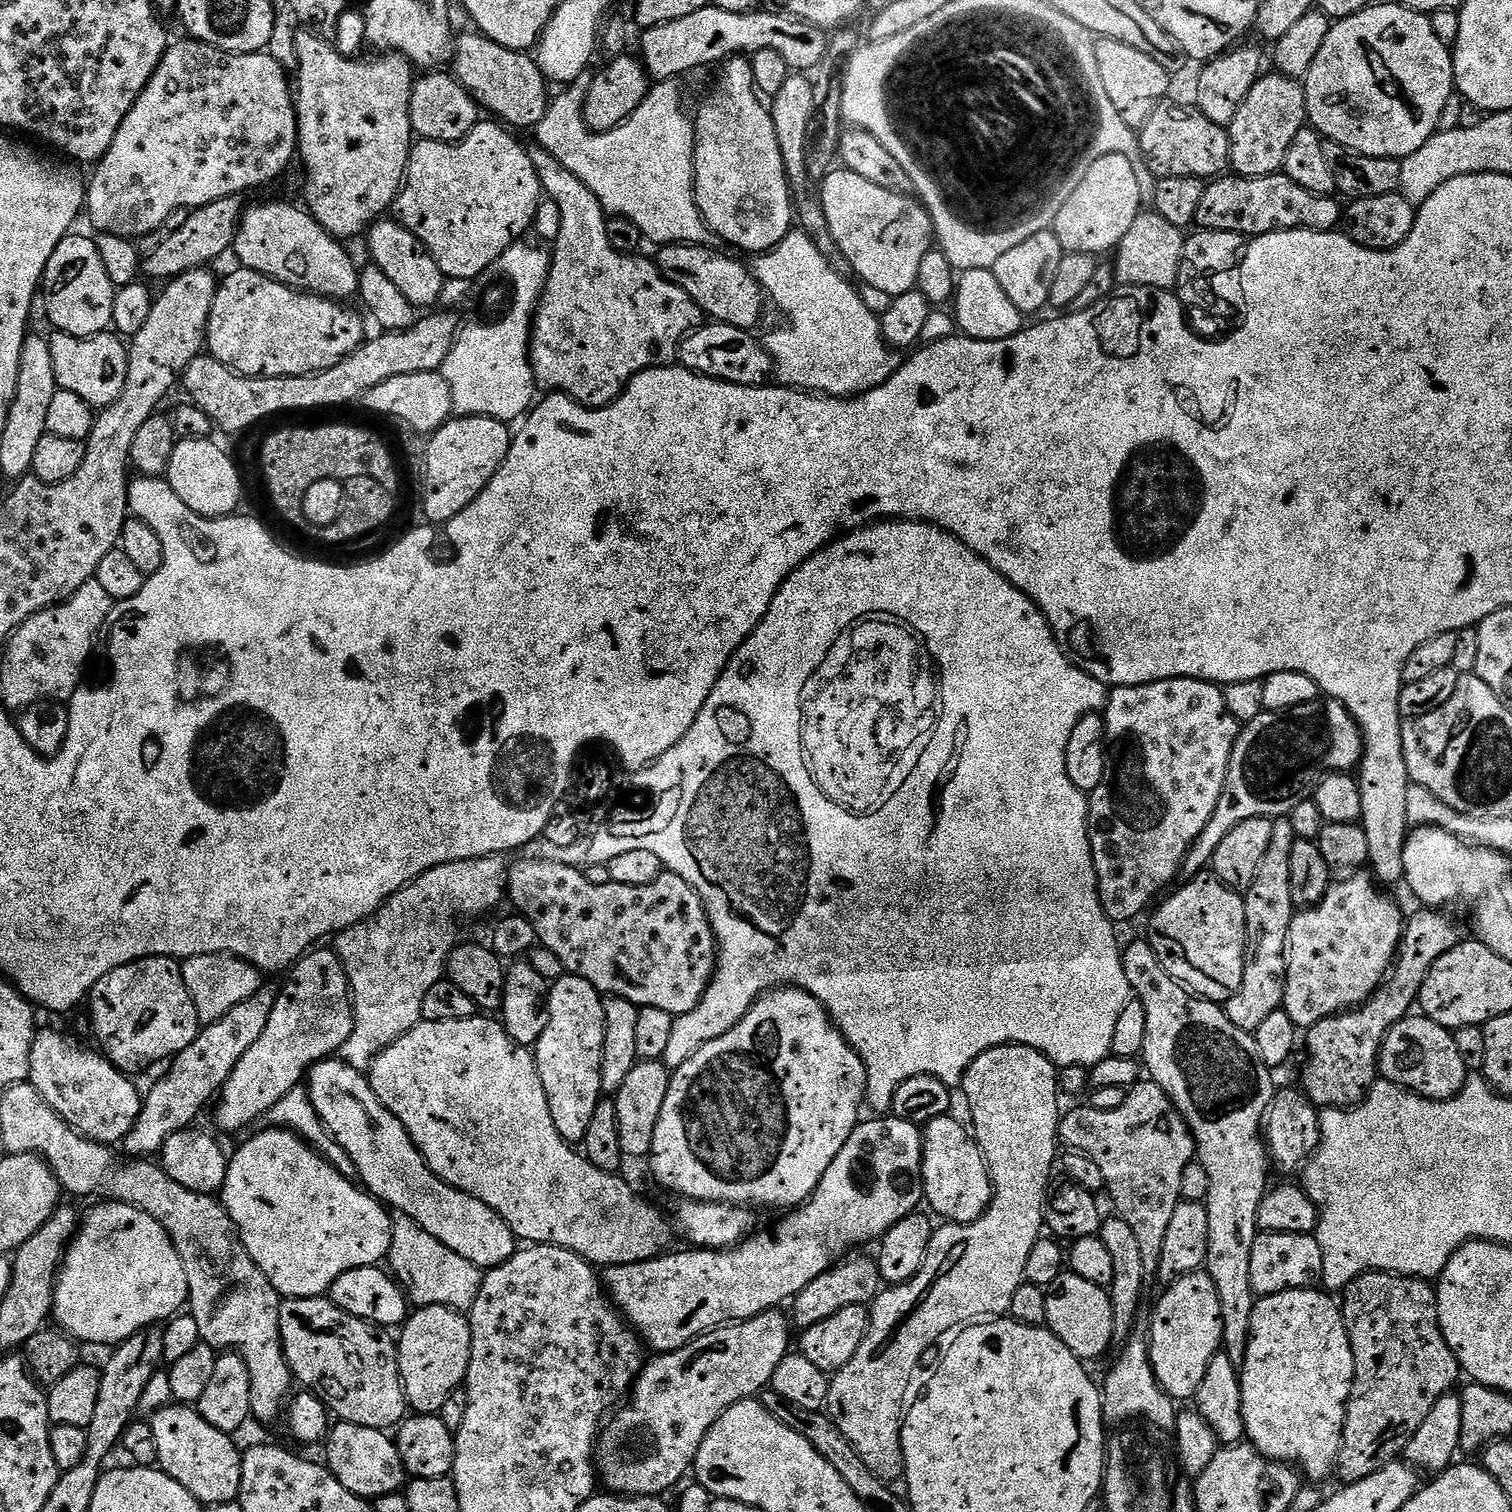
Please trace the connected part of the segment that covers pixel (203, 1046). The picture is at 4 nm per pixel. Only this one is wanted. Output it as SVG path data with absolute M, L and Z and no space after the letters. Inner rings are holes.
M268 986L261 987L246 1002L240 1002L222 1018L201 1027L198 1038L194 1038L194 1042L190 1042L190 1046L186 1046L186 1050L179 1052L167 1065L168 1073L149 1092L143 1093L138 1122L122 1141L122 1149L128 1155L125 1157L155 1157L162 1150L166 1138L197 1123L195 1120L199 1118L200 1111L217 1099L226 1078L230 1078L234 1066L238 1066L242 1059L242 1054L246 1054L246 1050L250 1050L250 1046L254 1046L266 1030L276 997L277 993L271 992Z

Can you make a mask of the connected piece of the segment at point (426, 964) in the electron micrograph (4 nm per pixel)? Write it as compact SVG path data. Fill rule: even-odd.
M497 854L495 856L479 856L473 860L459 860L458 862L446 862L442 866L434 866L430 871L422 873L416 880L410 881L405 888L398 890L388 901L376 911L375 916L370 920L364 921L362 924L356 925L354 928L348 928L345 932L339 933L334 940L334 951L340 956L342 966L348 975L348 985L352 987L352 1013L354 1014L354 1030L350 1034L350 1038L346 1038L346 1042L341 1046L339 1055L345 1064L354 1066L359 1072L367 1073L373 1062L387 1050L390 1045L398 1038L402 1038L402 1034L409 1032L415 1024L420 1023L422 1014L422 998L426 998L430 986L434 986L438 981L445 979L446 965L448 963L449 954L456 949L458 937L456 937L456 923L463 916L480 916L483 912L488 912L491 908L496 908L506 896L506 863L505 857Z

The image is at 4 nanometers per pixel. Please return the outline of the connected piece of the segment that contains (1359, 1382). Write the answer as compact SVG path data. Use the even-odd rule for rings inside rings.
M1363 1272L1362 1275L1354 1277L1348 1283L1348 1287L1343 1289L1342 1296L1344 1296L1344 1300L1342 1299L1344 1324L1348 1327L1348 1337L1354 1354L1354 1382L1344 1419L1340 1459L1336 1462L1334 1472L1337 1477L1341 1476L1341 1481L1344 1484L1353 1484L1378 1470L1382 1470L1382 1466L1399 1461L1403 1457L1404 1447L1410 1442L1410 1438L1414 1438L1414 1434L1418 1434L1418 1426L1422 1426L1422 1422L1426 1422L1426 1414L1430 1414L1430 1410L1434 1410L1434 1402L1438 1402L1438 1398L1449 1395L1455 1389L1452 1387L1456 1383L1458 1383L1457 1385L1461 1383L1462 1373L1458 1358L1454 1358L1450 1346L1446 1346L1446 1338L1442 1338L1442 1330L1438 1322L1436 1290L1429 1281L1418 1280L1415 1276L1398 1276L1390 1272Z

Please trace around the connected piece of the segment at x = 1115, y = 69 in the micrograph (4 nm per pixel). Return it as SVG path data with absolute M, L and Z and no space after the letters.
M1097 39L1097 58L1099 77L1102 78L1103 89L1107 97L1114 102L1115 109L1122 114L1122 122L1133 130L1138 130L1154 114L1159 104L1165 103L1168 92L1170 74L1154 62L1142 50L1134 50L1134 46L1126 46L1126 42Z

